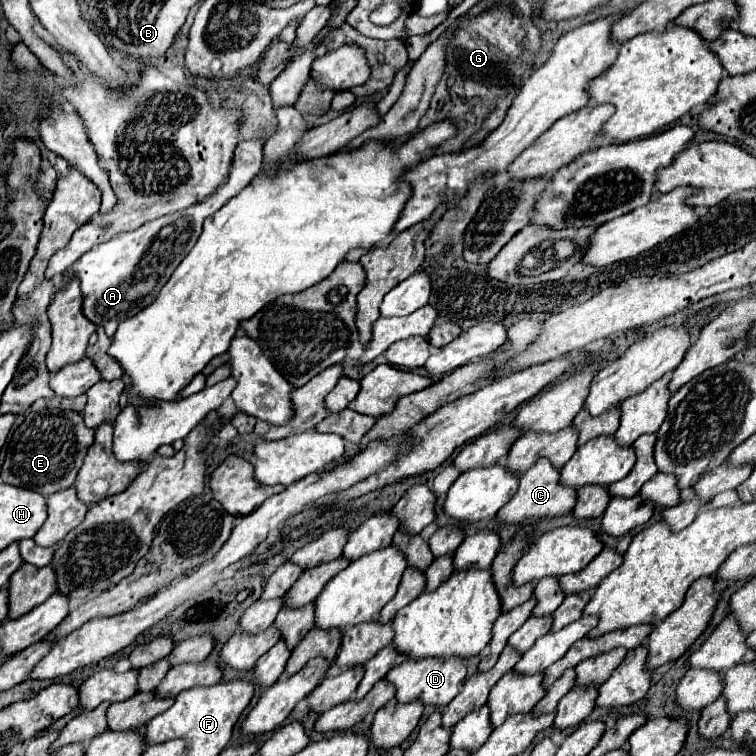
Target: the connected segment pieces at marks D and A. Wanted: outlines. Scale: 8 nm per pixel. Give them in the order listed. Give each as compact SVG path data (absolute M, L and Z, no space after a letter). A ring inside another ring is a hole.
M428 657L428 659L408 659L386 675L386 681L390 681L396 687L396 699L398 703L410 703L414 699L422 699L424 705L448 705L460 691L460 685L466 677L466 661L462 657Z
M242 141L236 149L234 165L230 171L230 177L218 193L210 195L208 201L200 201L198 205L192 205L190 209L182 209L164 217L158 217L154 221L148 221L146 225L120 233L112 237L106 243L100 243L98 247L86 251L78 261L70 265L66 271L66 277L58 283L58 287L64 287L68 279L76 277L80 279L82 289L82 313L92 321L96 327L104 327L106 335L112 337L116 333L116 327L148 307L162 287L166 284L176 265L180 263L180 255L188 255L188 251L194 247L196 239L202 233L202 223L206 217L214 215L226 201L236 197L262 169L262 147L260 141Z

